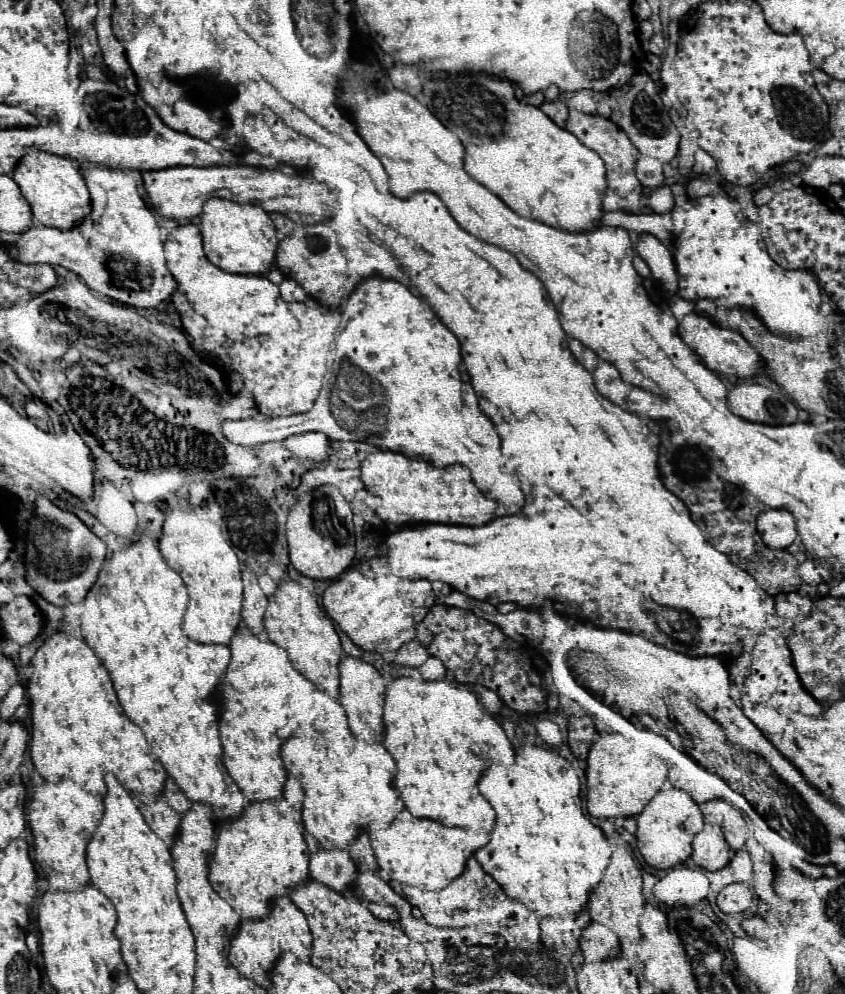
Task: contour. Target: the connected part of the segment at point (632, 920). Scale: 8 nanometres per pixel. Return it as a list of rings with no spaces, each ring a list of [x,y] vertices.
[[[617,846],[615,852],[611,854],[611,862],[609,862],[601,882],[595,884],[593,888],[589,888],[587,900],[585,900],[585,910],[591,914],[593,920],[603,922],[609,928],[613,928],[617,932],[617,936],[635,938],[639,934],[637,918],[641,916],[643,902],[645,902],[645,898],[641,894],[641,874],[635,868],[627,848],[625,846]]]

